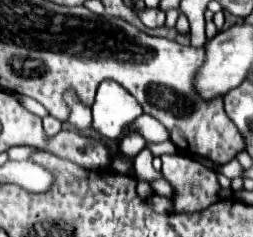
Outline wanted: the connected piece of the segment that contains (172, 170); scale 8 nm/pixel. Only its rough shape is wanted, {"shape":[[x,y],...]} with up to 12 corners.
{"shape":[[164,154],[176,212],[218,200],[216,172],[185,154]]}

